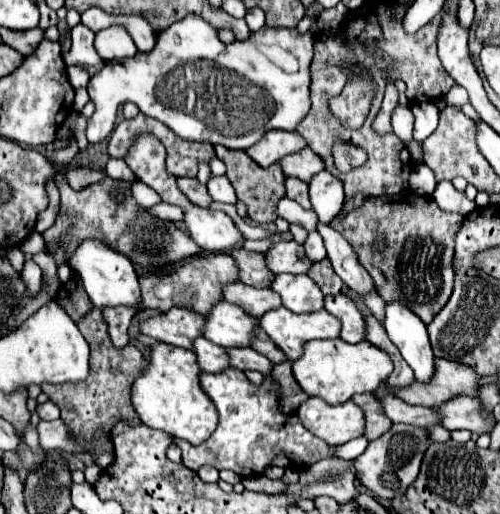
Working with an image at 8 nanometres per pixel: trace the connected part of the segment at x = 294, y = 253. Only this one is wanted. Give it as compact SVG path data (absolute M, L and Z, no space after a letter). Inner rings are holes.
M282 241L274 245L266 253L266 263L270 269L280 275L280 273L308 273L312 267L312 261L306 257L304 247L296 241Z

